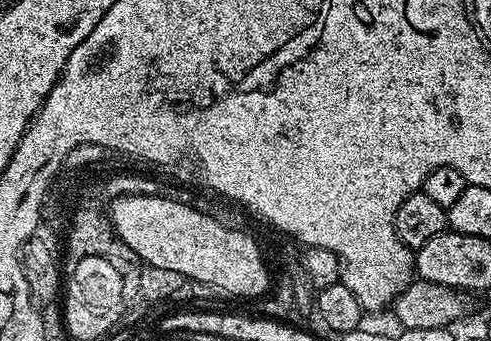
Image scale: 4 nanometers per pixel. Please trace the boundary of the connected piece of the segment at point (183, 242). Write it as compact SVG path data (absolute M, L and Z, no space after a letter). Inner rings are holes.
M121 195L110 200L109 218L115 234L141 261L149 265L157 265L157 269L173 269L173 273L181 273L184 280L207 282L216 286L224 296L240 295L243 299L255 299L266 296L273 283L273 275L267 272L267 263L263 260L263 251L259 243L246 230L226 228L224 224L214 220L209 214L198 211L189 204L181 204L175 200L163 199L151 195Z

